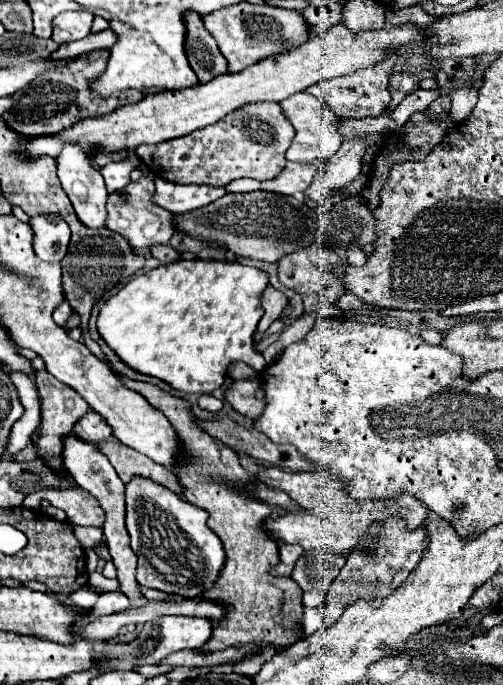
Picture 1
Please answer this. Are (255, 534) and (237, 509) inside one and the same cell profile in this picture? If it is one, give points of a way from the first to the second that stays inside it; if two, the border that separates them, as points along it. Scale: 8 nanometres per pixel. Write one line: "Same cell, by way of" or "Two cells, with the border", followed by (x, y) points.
Same cell, by way of (239, 526)

